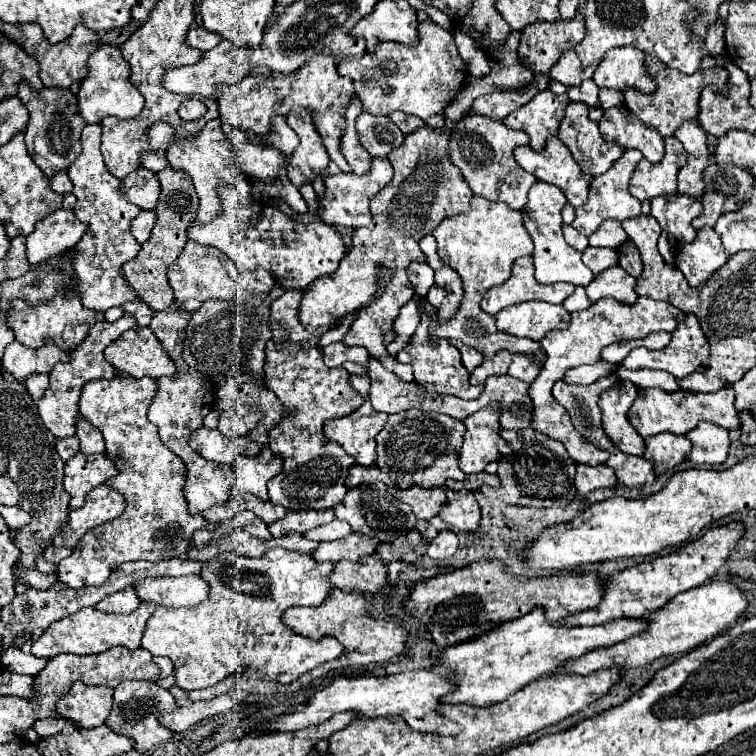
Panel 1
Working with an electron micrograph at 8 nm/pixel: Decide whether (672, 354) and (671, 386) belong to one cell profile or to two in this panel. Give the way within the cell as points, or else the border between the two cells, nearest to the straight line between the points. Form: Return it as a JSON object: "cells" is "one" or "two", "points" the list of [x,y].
{"cells":"two","points":[[618,367],[624,367],[633,371],[641,369],[665,370],[666,372],[673,374],[677,378]]}

